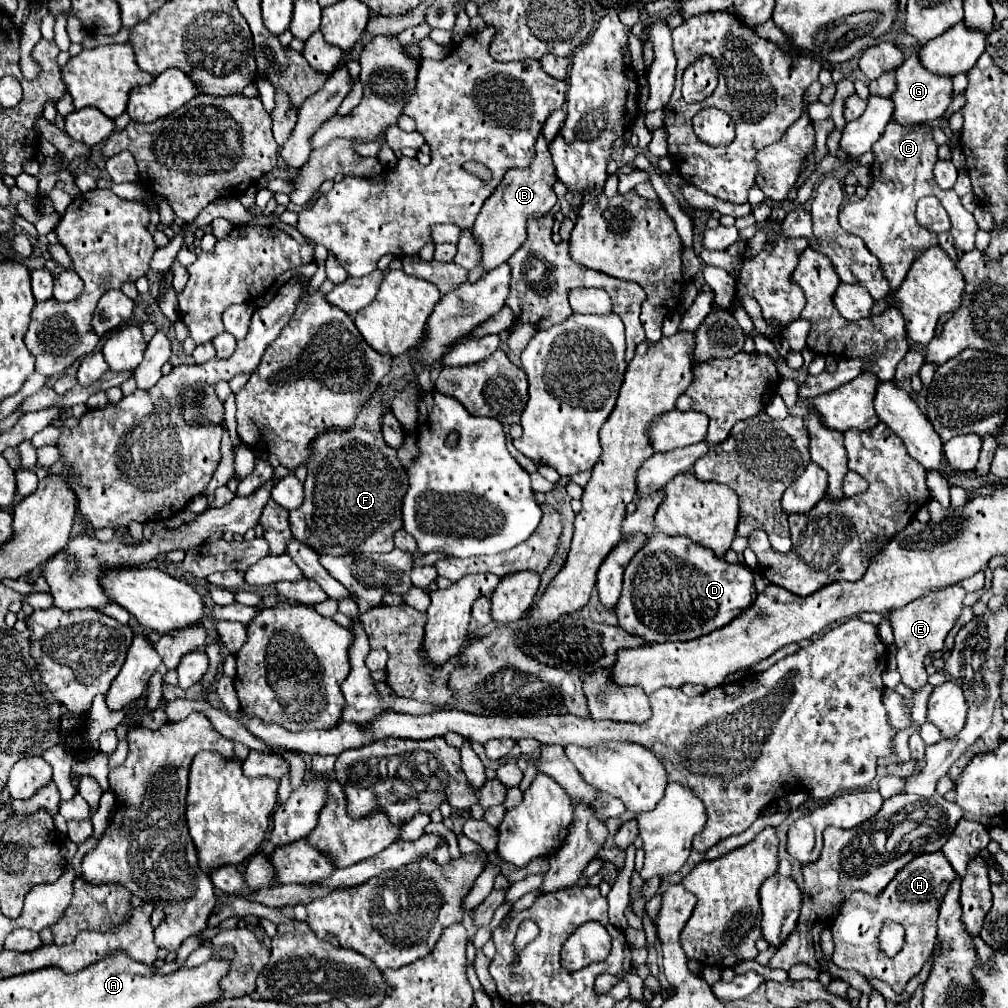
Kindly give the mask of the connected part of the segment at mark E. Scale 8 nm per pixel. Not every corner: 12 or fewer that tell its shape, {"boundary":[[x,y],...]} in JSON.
{"boundary":[[954,584],[890,612],[902,682],[922,688],[924,656],[962,612]]}

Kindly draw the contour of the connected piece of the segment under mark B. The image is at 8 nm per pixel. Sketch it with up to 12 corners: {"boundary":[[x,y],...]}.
{"boundary":[[540,134],[526,170],[506,172],[472,236],[480,264],[468,282],[506,262],[530,216],[548,214],[554,162]]}

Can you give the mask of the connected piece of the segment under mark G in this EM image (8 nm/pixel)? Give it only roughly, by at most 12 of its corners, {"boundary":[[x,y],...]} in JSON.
{"boundary":[[912,54],[896,70],[894,118],[922,124],[952,102],[952,78]]}

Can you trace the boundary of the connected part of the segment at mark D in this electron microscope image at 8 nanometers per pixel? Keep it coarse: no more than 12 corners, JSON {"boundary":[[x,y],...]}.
{"boundary":[[654,534],[626,566],[618,624],[694,640],[758,592],[684,536]]}

